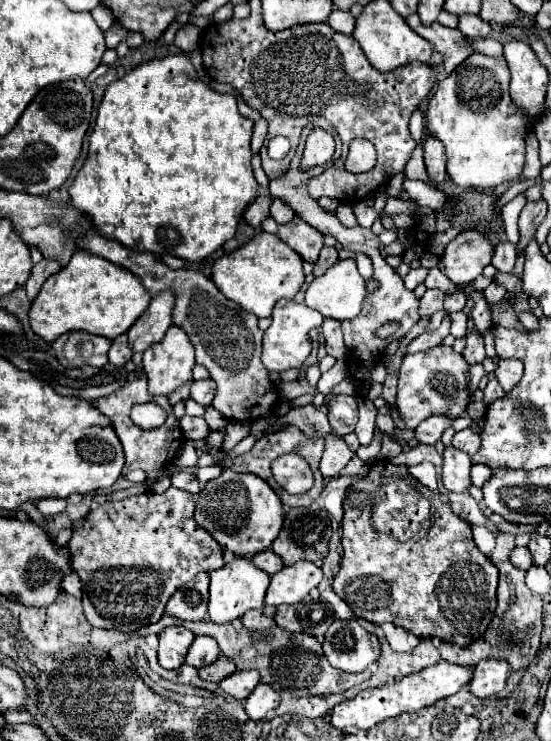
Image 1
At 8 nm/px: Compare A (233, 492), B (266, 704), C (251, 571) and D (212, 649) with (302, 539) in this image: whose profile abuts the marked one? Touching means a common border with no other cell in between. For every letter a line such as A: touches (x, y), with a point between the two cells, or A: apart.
A: touches (280, 530)
B: apart
C: apart
D: apart

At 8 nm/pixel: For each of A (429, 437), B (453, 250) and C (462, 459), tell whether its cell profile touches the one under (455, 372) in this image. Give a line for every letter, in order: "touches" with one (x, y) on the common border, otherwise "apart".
A: touches (434, 415)
B: apart
C: apart

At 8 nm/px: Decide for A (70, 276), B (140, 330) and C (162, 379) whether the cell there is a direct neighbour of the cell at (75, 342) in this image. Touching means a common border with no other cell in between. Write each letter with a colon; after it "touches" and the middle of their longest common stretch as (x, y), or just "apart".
A: touches (84, 331)
B: apart
C: apart

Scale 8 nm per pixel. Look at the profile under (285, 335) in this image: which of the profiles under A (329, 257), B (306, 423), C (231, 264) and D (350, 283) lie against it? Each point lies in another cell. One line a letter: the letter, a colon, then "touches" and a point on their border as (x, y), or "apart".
A: apart
B: apart
C: touches (276, 303)
D: touches (314, 309)

